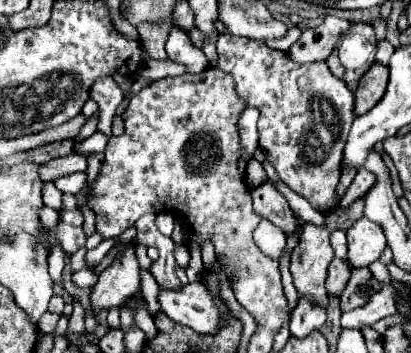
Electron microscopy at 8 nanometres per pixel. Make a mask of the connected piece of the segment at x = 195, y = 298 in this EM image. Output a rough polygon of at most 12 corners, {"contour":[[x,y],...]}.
{"contour":[[200,282],[160,290],[170,320],[212,336],[228,324]]}

